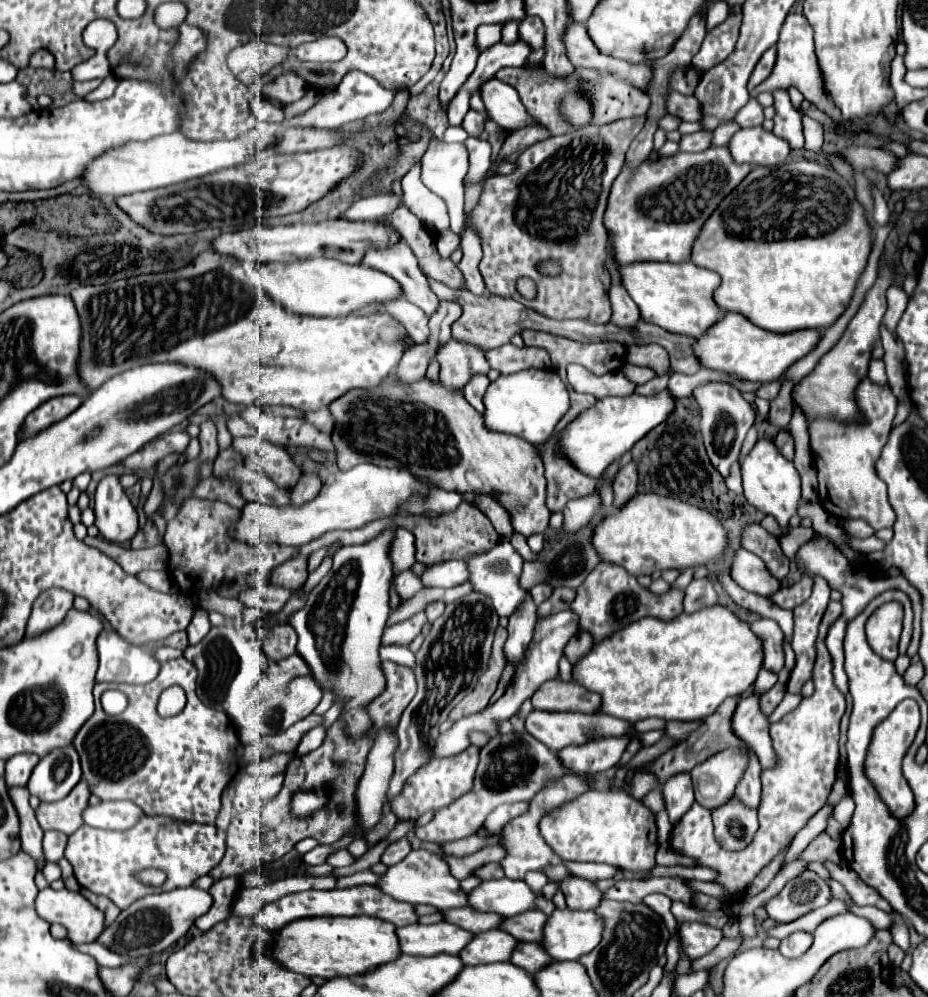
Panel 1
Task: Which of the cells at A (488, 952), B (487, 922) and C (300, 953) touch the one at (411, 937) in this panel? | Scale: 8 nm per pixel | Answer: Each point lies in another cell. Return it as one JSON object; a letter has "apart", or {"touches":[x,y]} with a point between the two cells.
{"A":{"touches":[466,944]},"B":{"touches":[460,926]},"C":{"touches":[398,940]}}

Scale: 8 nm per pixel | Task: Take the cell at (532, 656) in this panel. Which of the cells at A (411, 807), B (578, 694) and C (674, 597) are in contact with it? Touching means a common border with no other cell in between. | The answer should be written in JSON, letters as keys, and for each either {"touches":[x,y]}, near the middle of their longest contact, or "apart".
{"A":{"touches":[452,754]},"B":{"touches":[541,685]},"C":{"touches":[577,618]}}

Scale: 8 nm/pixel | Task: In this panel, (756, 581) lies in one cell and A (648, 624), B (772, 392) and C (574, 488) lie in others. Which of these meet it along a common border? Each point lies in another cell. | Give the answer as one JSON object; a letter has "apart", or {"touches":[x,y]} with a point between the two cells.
{"A":"apart","B":"apart","C":"apart"}

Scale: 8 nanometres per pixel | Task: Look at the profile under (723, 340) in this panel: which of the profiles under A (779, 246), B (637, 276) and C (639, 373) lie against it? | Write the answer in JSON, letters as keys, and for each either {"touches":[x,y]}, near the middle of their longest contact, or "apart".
{"A":{"touches":[769,329]},"B":{"touches":[711,327]},"C":"apart"}

